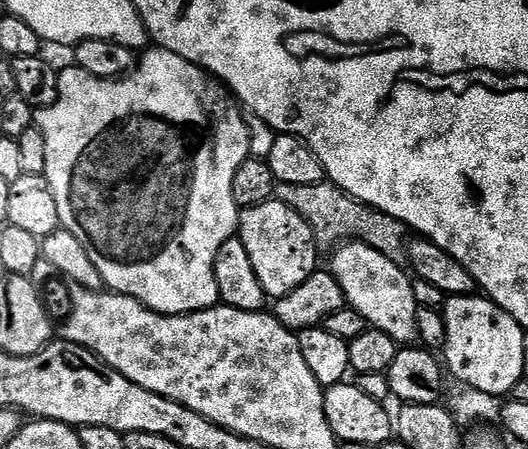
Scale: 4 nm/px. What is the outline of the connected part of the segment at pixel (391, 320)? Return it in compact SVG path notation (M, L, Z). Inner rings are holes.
M349 241L337 248L330 264L332 276L342 285L347 306L366 317L369 328L386 333L397 345L412 345L416 337L416 298L409 272L397 260L370 249L365 243Z

